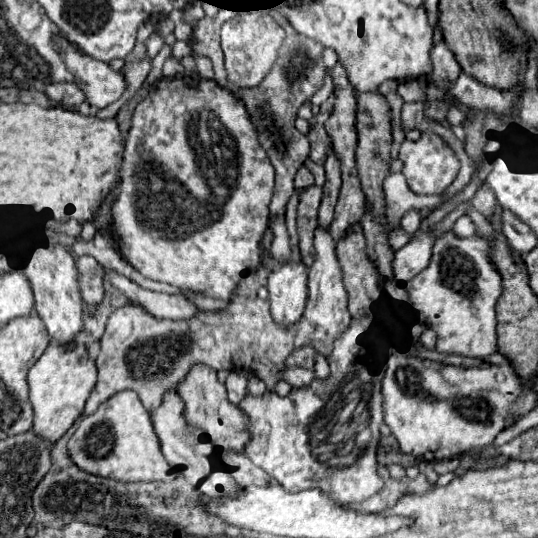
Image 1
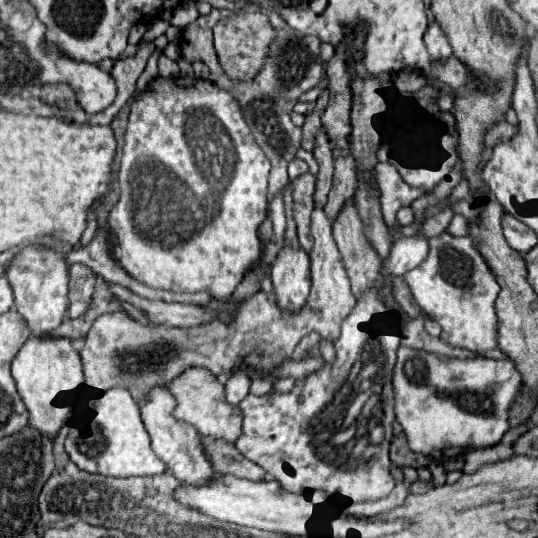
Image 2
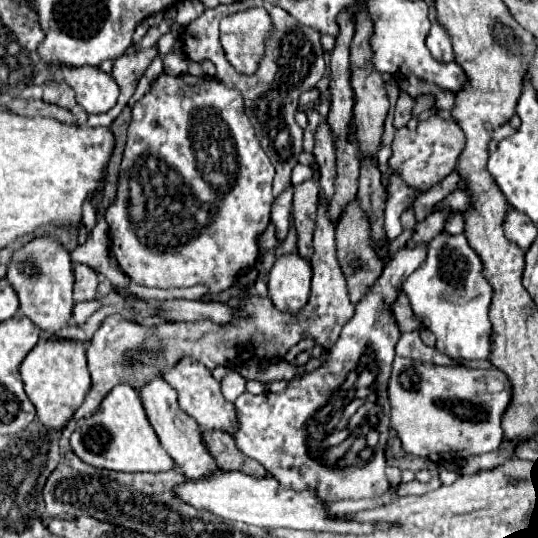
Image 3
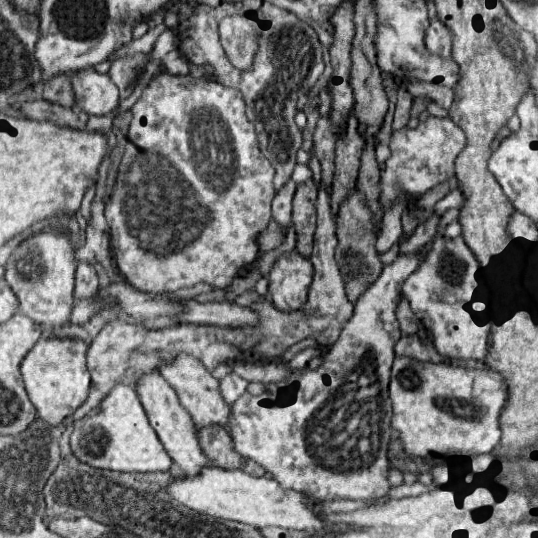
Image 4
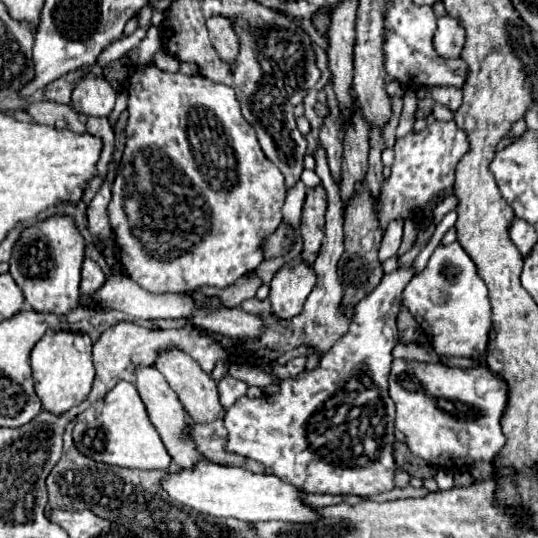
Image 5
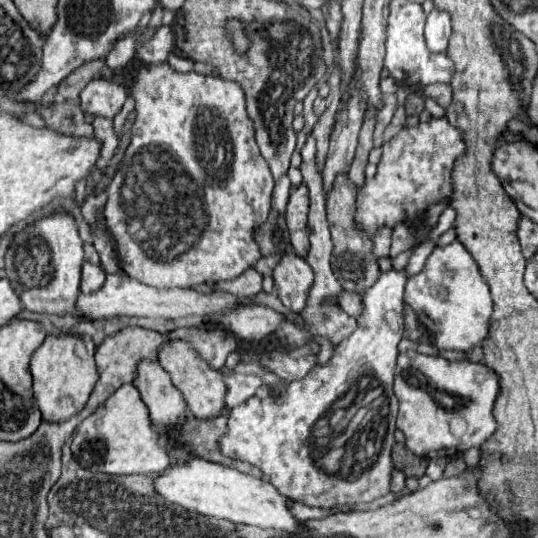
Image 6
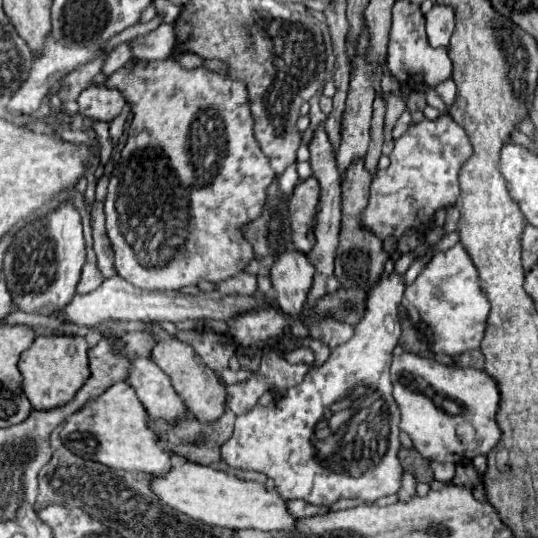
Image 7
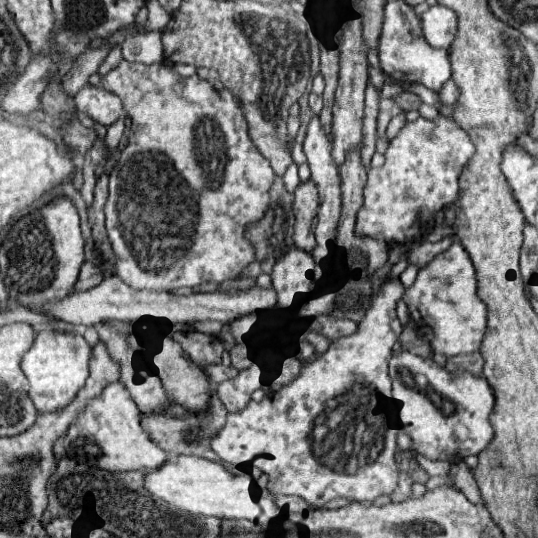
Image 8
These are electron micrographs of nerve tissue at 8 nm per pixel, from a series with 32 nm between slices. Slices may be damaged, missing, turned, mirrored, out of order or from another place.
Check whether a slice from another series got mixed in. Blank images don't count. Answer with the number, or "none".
none

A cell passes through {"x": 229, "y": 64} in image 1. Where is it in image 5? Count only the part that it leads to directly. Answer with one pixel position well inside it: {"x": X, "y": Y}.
{"x": 222, "y": 34}

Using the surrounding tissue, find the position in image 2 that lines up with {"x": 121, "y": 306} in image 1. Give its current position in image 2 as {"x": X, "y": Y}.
{"x": 110, "y": 308}

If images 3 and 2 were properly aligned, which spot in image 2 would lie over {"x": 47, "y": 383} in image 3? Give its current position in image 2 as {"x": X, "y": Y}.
{"x": 39, "y": 381}

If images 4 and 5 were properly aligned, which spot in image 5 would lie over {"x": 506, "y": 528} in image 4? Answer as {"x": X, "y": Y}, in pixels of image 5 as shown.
{"x": 512, "y": 537}

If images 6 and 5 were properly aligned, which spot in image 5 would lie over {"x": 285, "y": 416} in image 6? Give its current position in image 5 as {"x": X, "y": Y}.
{"x": 279, "y": 414}

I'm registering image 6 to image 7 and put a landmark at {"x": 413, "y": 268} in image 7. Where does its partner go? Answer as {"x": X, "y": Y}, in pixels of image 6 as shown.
{"x": 410, "y": 268}

